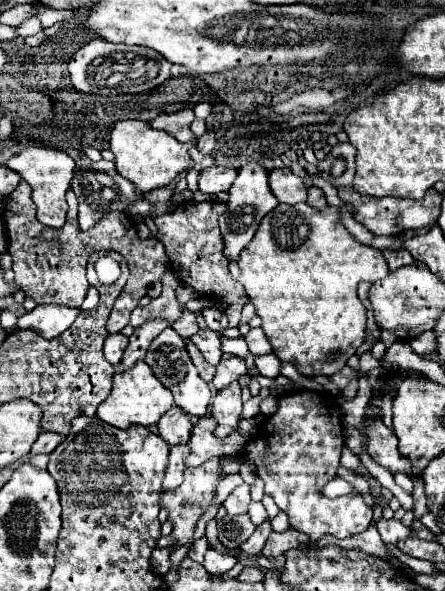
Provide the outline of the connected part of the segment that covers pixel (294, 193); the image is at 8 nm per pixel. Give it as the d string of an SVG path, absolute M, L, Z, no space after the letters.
M277 168L271 172L269 186L275 192L275 198L285 204L299 204L307 198L307 186L289 168Z

